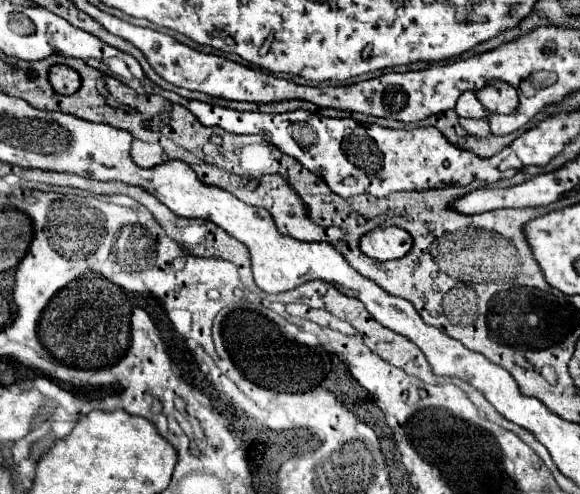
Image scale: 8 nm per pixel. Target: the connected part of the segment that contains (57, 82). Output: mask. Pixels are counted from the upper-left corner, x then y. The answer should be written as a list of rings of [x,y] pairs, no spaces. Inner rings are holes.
[[[52,66],[48,80],[52,84],[52,88],[58,94],[72,94],[80,88],[80,74],[76,74],[72,68],[68,66]]]

